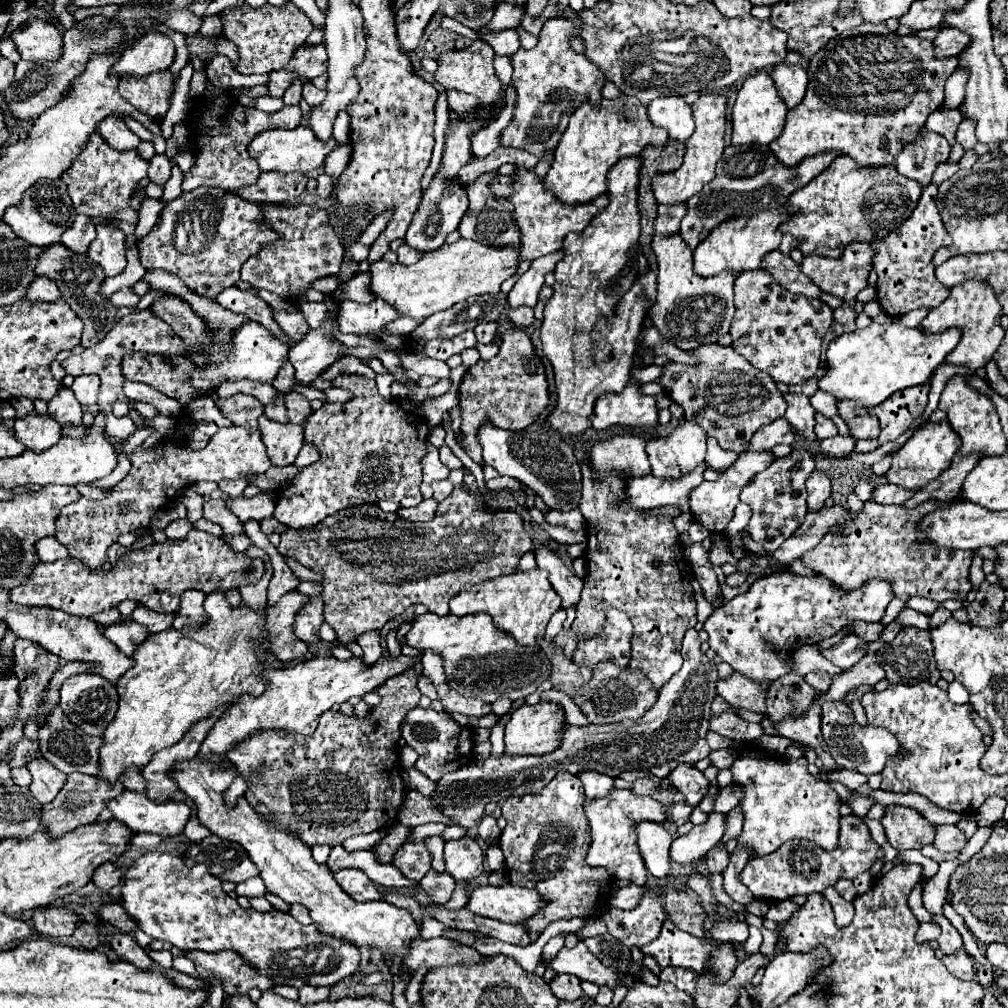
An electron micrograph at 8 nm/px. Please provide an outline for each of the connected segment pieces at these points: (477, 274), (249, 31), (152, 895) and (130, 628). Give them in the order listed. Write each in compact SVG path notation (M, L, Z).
M459 239L453 245L443 245L437 251L425 253L415 265L403 267L387 261L371 265L371 289L375 297L387 301L405 317L425 319L437 311L445 311L467 297L483 293L499 293L501 283L517 273L519 249L515 247L491 247L477 241Z
M285 3L281 7L263 5L253 9L249 5L229 9L221 13L223 33L229 41L239 47L239 73L269 73L275 69L287 67L295 47L303 45L309 33L313 31L311 21L303 11L299 11L293 3Z
M151 851L139 857L129 871L125 873L125 885L121 891L125 911L139 921L139 927L151 935L153 939L169 941L171 945L183 951L223 951L231 949L237 951L245 961L255 965L263 975L269 975L275 985L315 985L315 987L333 987L341 979L355 973L359 967L359 949L351 943L343 943L333 935L323 935L315 925L301 925L289 913L267 911L259 913L253 909L241 909L235 899L231 899L223 889L221 881L215 879L205 865L187 867L181 857L173 857L171 853Z
M135 621L129 623L113 623L105 631L107 639L113 641L121 653L131 657L135 653L135 647L143 643L149 637L149 629L145 625L139 625Z

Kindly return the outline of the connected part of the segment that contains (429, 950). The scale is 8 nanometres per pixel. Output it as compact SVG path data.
M435 937L431 941L415 939L415 943L411 943L411 951L407 951L407 959L403 959L403 965L409 971L417 971L419 967L435 969L441 965L455 965L455 963L473 965L481 963L481 959L485 957L471 947L465 947L445 937Z

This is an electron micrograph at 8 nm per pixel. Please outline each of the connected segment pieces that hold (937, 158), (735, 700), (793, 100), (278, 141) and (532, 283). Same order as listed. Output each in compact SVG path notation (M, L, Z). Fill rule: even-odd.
M921 129L913 143L903 145L899 155L893 159L893 165L901 175L915 179L921 185L929 185L935 167L949 159L949 151L951 147L945 137L935 131Z
M737 671L727 679L717 679L717 693L737 709L747 709L759 715L765 715L765 699L767 699L769 683L751 683L745 675Z
M789 51L783 61L779 63L773 71L771 77L785 99L787 107L793 109L795 105L801 103L803 95L806 93L808 85L808 66L809 60L803 58L800 54Z
M295 127L291 131L281 131L281 129L273 129L273 131L263 131L261 135L257 135L251 145L249 145L249 155L253 159L257 159L259 169L261 171L279 171L279 173L309 173L315 171L319 167L323 167L325 157L337 147L337 141L331 137L327 143L319 141L315 137L315 133L311 131L311 127Z
M561 251L531 261L529 271L517 279L513 291L509 293L509 305L511 307L519 307L519 305L535 307L539 291L545 283L545 273L551 273L555 269L555 263L559 263L559 259L563 259Z

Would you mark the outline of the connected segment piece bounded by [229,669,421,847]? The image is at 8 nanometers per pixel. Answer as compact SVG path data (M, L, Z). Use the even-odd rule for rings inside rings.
M415 669L387 679L377 689L381 695L379 707L373 707L363 719L327 711L309 737L257 731L251 739L233 747L229 759L243 777L255 769L261 771L245 793L251 807L277 827L297 833L309 847L323 843L335 847L347 837L373 833L395 823L407 793L397 745L401 739L399 727L407 711L419 705L417 679Z

